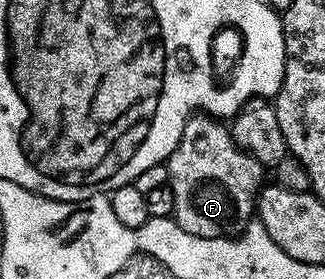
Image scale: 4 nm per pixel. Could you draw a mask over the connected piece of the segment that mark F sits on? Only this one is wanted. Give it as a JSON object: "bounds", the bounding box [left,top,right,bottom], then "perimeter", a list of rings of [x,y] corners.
{"bounds":[165,114,268,238],"perimeter":[[[205,114],[191,116],[184,126],[184,134],[176,150],[170,155],[165,166],[170,175],[168,183],[174,203],[172,219],[181,228],[188,230],[188,234],[196,234],[200,238],[233,237],[241,233],[246,225],[255,219],[256,194],[264,187],[264,181],[268,176],[267,169],[263,168],[260,162],[256,162],[256,158],[240,150],[240,146],[236,146],[236,142],[230,137],[229,127],[221,119]]]}

